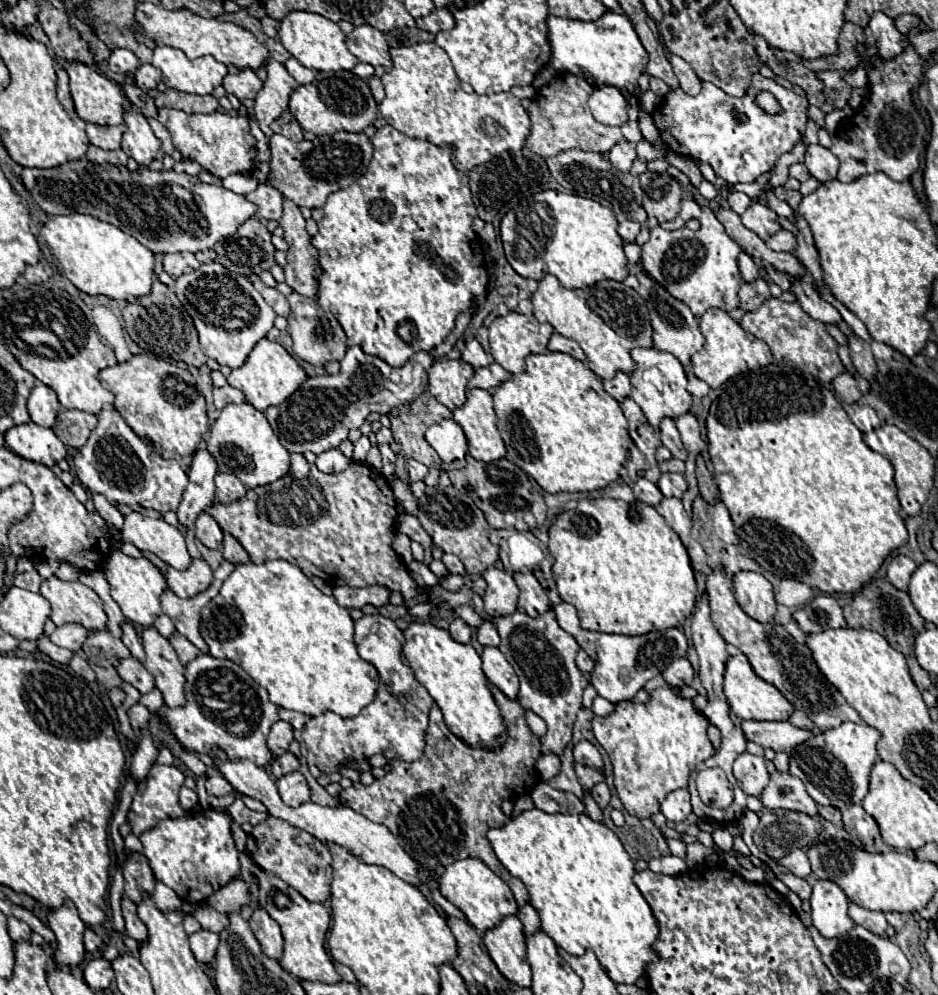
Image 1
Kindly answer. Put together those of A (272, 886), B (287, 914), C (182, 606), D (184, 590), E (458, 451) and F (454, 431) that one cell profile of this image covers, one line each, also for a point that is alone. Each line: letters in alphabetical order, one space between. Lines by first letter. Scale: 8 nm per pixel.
A B
C
D
E F

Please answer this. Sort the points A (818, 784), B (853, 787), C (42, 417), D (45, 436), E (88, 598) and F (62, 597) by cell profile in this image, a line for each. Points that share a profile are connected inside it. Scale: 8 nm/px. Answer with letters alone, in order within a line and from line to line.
A B
C
D
E F

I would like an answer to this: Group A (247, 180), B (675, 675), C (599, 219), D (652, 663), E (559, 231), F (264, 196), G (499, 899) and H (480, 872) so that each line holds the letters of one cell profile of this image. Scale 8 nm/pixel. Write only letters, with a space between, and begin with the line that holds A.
A
B
C E
D
F
G H

